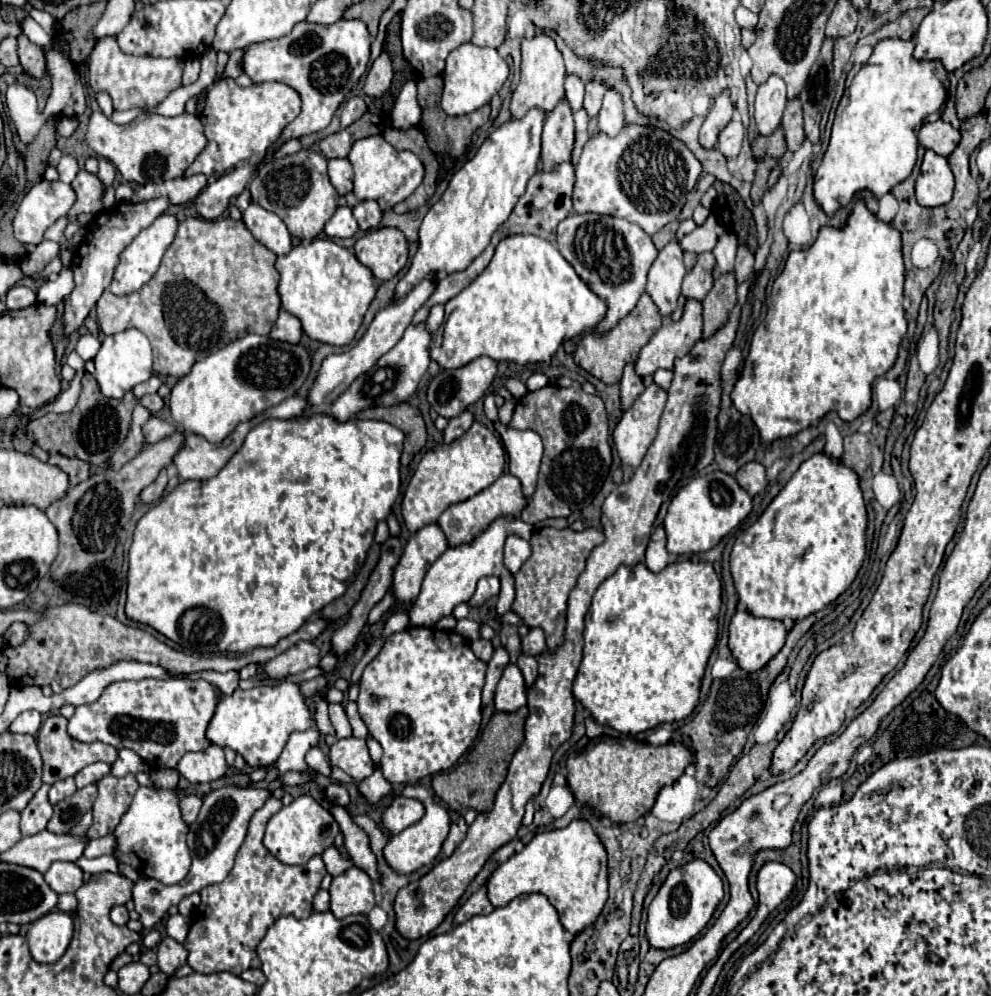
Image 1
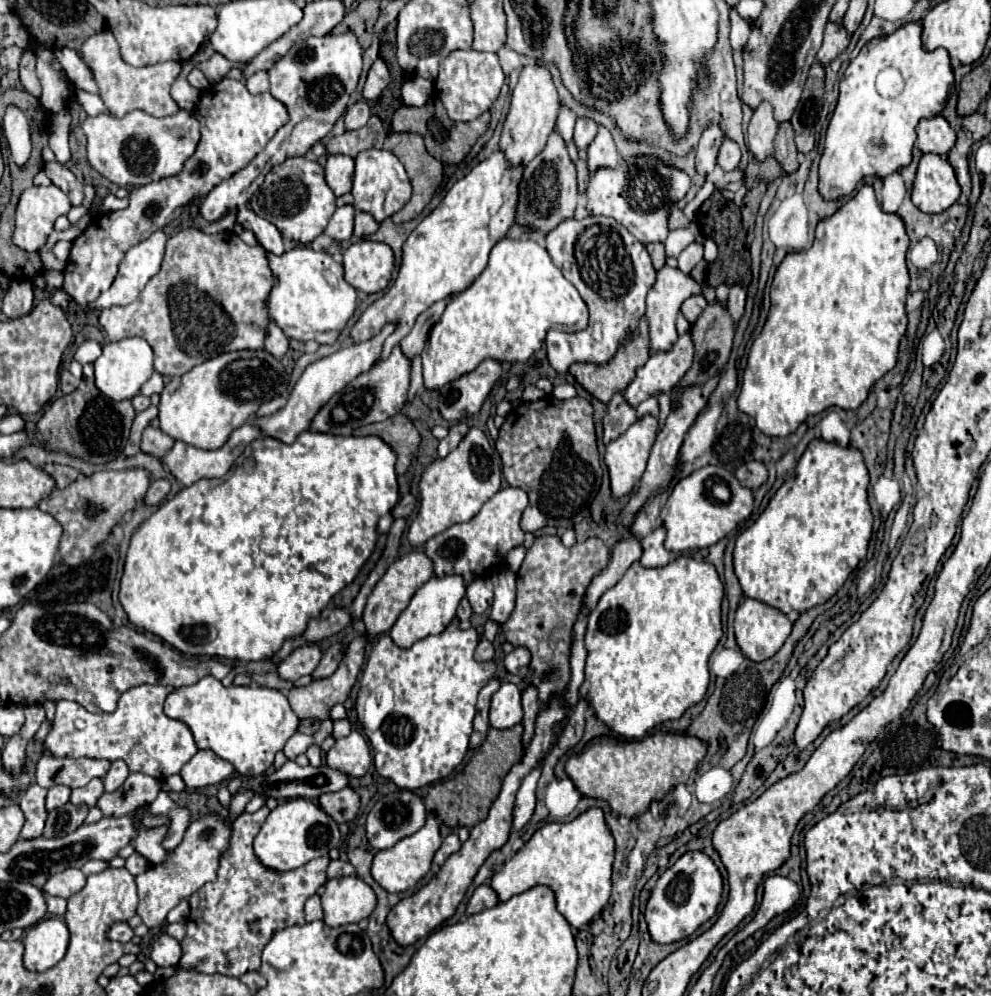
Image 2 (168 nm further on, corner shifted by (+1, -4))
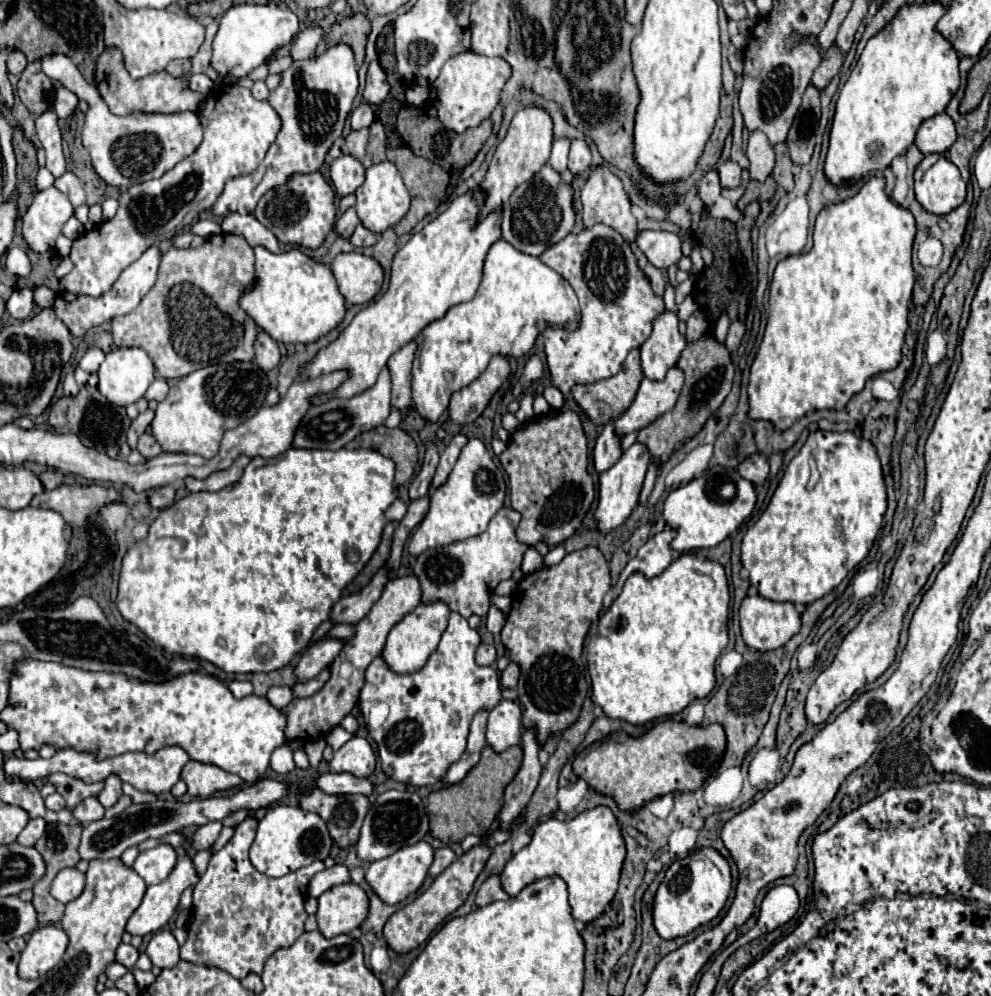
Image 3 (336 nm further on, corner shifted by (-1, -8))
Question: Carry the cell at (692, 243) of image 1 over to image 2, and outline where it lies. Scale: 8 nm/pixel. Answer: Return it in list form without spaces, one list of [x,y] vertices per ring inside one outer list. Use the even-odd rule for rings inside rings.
[[[693,242],[693,244],[689,244],[689,246],[681,252],[681,256],[679,256],[679,270],[689,276],[689,272],[691,272],[701,260],[703,260],[703,246],[699,246],[699,244]]]

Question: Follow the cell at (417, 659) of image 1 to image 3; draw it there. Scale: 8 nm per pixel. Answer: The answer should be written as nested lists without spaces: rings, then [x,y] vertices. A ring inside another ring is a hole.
[[[451,612],[449,626],[441,636],[437,650],[427,664],[413,674],[393,672],[383,656],[377,656],[367,672],[361,690],[359,706],[367,714],[377,702],[389,704],[389,716],[381,728],[369,730],[377,742],[383,772],[407,786],[429,786],[445,778],[451,764],[455,764],[467,746],[469,724],[479,708],[493,708],[501,700],[499,672],[493,666],[475,664],[475,650],[481,644],[477,630],[469,628],[467,620]]]

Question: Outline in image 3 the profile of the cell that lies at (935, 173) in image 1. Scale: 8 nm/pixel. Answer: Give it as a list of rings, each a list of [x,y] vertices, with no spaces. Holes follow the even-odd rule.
[[[929,154],[915,170],[917,202],[931,214],[943,216],[965,200],[965,182],[945,154]]]

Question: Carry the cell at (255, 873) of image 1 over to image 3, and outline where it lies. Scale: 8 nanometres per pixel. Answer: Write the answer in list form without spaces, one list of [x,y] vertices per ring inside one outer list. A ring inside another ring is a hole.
[[[247,816],[235,830],[235,836],[211,856],[209,866],[205,874],[201,876],[199,884],[193,888],[193,922],[189,924],[189,936],[187,942],[181,946],[181,960],[199,964],[199,966],[215,966],[223,972],[229,972],[237,980],[243,980],[249,972],[261,975],[265,960],[279,948],[291,946],[303,932],[305,932],[305,896],[307,886],[311,878],[325,868],[321,860],[315,860],[313,864],[299,868],[291,874],[285,874],[281,878],[269,878],[255,870],[255,866],[249,860],[249,848],[255,838],[257,820],[253,816]]]

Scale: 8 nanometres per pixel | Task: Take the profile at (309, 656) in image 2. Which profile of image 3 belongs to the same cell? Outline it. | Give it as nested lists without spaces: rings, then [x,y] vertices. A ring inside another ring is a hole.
[[[323,638],[315,644],[309,644],[309,648],[305,648],[301,652],[301,658],[295,666],[297,680],[299,682],[313,680],[323,668],[331,666],[331,662],[335,660],[335,656],[339,654],[341,648],[343,648],[343,642],[335,640],[335,638]]]

